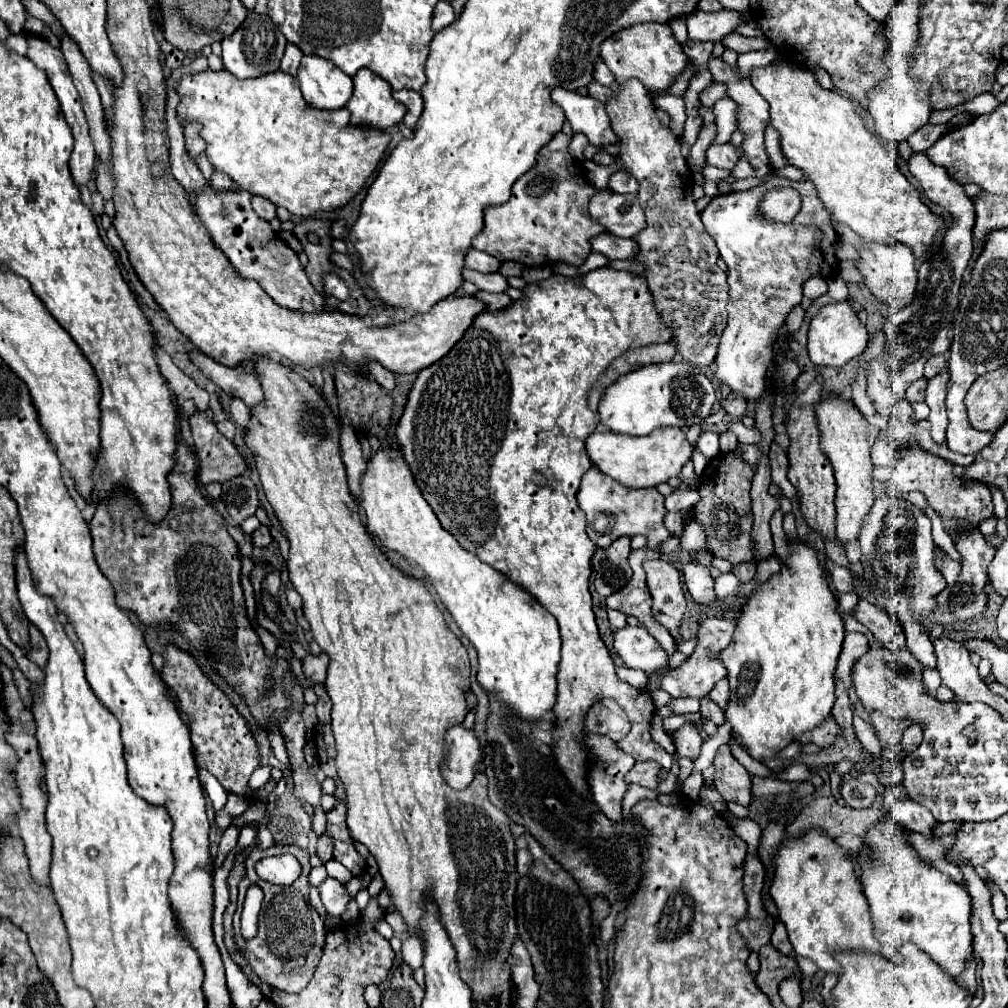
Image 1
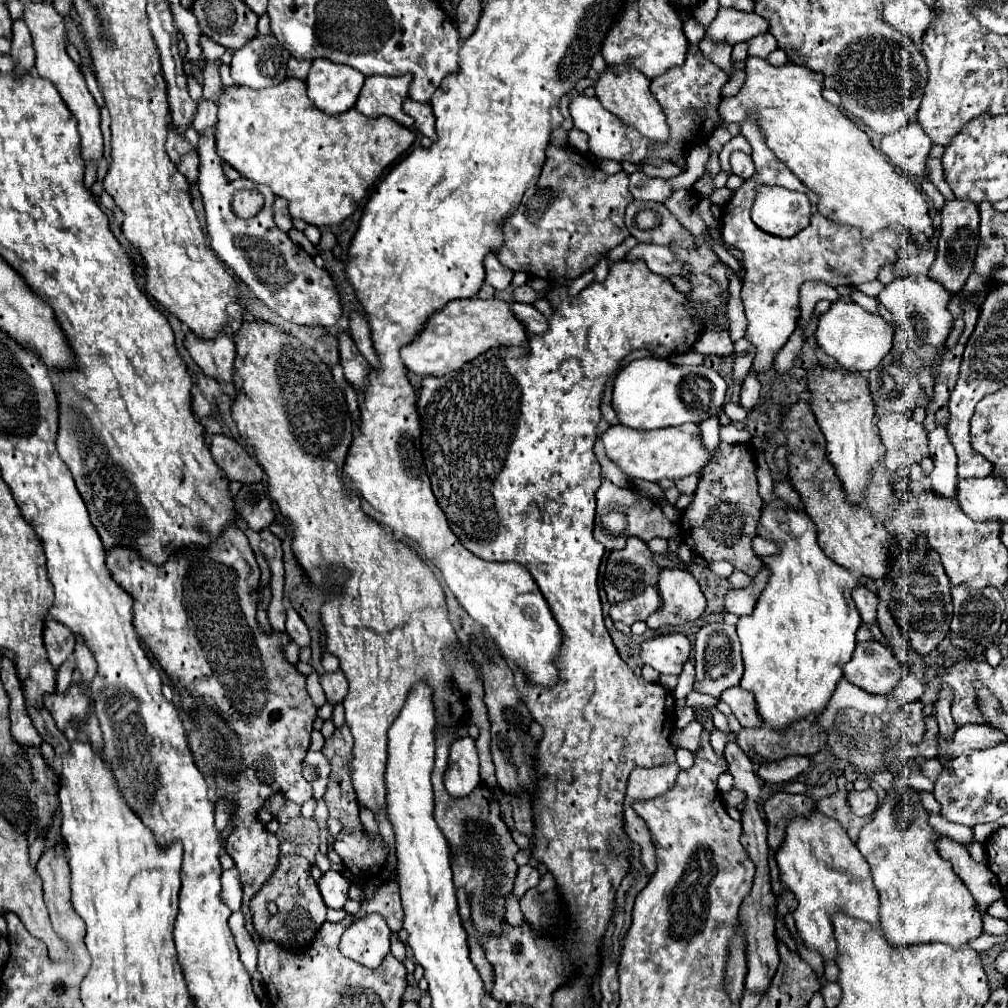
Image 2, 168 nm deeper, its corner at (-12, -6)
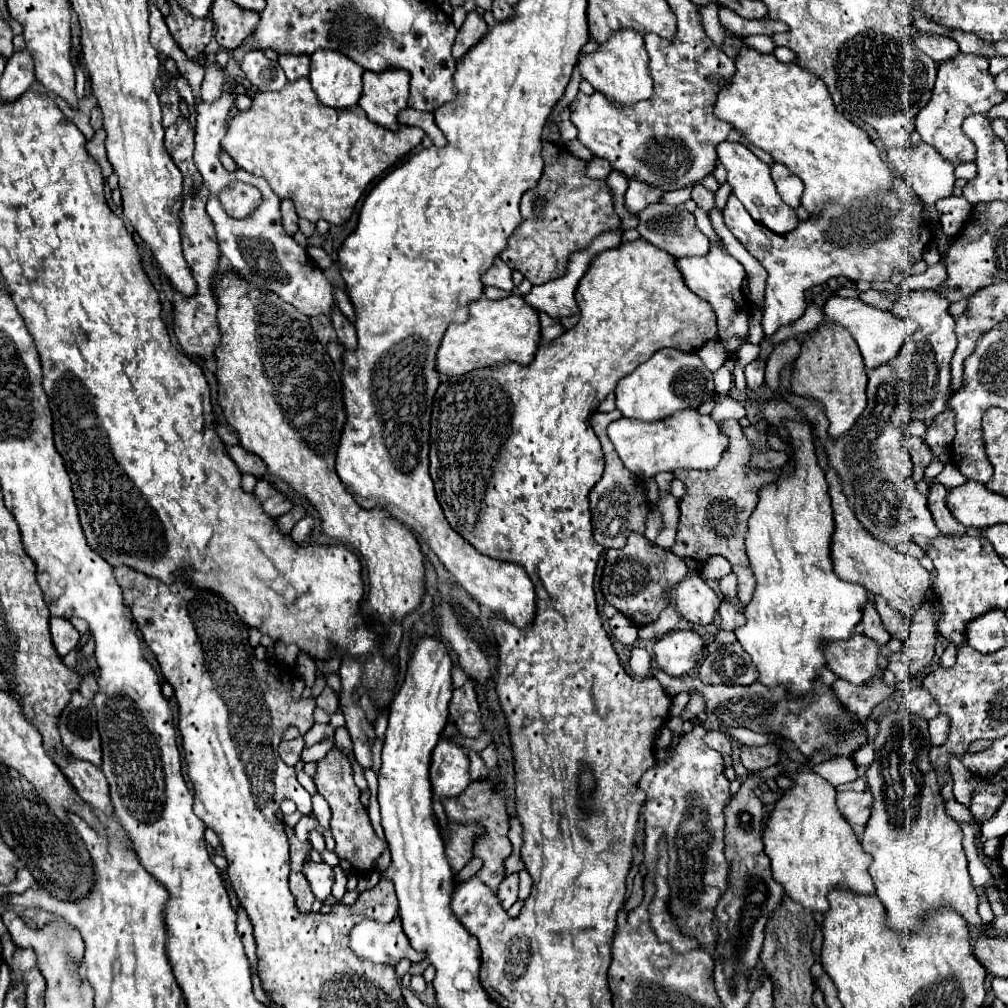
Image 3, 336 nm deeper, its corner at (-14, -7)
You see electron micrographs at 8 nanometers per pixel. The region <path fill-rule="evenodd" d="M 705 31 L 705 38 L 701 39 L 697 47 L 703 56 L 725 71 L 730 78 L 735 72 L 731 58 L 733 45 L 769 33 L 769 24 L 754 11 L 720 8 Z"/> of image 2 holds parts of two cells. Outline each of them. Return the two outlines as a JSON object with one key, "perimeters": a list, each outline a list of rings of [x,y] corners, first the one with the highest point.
{"perimeters":[[[[720,8],[705,31],[706,39],[733,46],[769,33],[769,24],[754,11]]],[[[703,38],[697,47],[700,48],[703,56],[708,58],[711,63],[720,67],[722,71],[725,71],[728,78],[734,75],[735,69],[731,58],[733,46],[728,45],[727,43],[718,43],[710,41],[710,39]]]]}

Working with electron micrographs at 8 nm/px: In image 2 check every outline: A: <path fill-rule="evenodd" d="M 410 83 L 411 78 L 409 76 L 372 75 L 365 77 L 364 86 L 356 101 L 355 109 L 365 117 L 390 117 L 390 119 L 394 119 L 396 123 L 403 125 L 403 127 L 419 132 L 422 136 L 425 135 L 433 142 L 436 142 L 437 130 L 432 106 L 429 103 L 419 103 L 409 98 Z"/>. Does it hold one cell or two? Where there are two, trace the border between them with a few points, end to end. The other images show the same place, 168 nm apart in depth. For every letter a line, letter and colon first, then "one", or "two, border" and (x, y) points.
A: two, border (408, 98), (403, 102), (401, 108), (413, 118), (413, 129)

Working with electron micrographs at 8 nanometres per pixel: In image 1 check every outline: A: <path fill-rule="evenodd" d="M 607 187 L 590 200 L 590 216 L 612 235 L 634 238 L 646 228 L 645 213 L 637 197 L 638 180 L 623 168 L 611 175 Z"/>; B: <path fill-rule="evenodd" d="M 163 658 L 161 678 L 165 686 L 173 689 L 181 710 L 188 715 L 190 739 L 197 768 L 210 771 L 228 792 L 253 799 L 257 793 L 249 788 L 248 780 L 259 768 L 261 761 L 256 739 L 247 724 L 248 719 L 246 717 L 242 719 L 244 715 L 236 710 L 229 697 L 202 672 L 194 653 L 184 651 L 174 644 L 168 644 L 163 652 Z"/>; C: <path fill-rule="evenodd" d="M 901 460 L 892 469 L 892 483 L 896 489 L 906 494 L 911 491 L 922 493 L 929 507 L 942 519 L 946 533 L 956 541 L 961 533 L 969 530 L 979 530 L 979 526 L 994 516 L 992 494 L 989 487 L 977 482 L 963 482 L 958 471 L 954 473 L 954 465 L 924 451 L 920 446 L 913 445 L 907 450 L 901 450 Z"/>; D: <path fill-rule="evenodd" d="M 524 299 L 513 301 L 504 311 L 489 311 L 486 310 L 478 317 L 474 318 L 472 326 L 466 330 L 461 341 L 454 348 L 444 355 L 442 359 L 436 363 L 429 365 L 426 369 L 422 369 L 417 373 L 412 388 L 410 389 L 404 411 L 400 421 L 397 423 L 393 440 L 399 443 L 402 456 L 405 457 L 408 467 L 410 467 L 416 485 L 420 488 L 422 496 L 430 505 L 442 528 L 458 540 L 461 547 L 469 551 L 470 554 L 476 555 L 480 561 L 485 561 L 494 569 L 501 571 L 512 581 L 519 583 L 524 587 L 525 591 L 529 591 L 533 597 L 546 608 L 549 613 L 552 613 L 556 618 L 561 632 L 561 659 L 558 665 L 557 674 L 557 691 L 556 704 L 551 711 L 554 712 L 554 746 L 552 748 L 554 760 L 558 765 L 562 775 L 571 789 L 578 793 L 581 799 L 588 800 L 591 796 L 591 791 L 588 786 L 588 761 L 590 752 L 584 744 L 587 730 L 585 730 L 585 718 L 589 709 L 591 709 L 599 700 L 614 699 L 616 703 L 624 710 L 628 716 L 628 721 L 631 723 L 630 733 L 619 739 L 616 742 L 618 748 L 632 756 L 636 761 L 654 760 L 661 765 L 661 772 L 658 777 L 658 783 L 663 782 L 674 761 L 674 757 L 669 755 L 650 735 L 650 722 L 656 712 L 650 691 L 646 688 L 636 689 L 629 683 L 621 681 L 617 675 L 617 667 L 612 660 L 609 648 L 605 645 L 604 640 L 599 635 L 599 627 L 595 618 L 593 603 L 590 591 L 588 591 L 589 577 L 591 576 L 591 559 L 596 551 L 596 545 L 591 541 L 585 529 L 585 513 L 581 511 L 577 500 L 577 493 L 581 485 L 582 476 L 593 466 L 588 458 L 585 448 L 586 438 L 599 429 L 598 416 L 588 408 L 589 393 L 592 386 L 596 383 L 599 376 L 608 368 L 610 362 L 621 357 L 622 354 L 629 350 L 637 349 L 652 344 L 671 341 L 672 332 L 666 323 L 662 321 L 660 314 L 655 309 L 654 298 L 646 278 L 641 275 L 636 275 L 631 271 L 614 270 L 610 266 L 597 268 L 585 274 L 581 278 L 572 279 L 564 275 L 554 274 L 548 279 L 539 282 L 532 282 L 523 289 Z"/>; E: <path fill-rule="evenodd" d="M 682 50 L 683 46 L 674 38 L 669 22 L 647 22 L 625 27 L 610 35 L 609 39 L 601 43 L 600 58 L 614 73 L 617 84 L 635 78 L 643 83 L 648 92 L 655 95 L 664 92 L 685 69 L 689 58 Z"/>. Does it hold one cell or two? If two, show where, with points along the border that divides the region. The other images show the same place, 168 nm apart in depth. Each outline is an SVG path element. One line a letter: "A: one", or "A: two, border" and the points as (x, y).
A: two, border (608, 189), (618, 193), (636, 194)
B: one
C: one
D: one
E: one

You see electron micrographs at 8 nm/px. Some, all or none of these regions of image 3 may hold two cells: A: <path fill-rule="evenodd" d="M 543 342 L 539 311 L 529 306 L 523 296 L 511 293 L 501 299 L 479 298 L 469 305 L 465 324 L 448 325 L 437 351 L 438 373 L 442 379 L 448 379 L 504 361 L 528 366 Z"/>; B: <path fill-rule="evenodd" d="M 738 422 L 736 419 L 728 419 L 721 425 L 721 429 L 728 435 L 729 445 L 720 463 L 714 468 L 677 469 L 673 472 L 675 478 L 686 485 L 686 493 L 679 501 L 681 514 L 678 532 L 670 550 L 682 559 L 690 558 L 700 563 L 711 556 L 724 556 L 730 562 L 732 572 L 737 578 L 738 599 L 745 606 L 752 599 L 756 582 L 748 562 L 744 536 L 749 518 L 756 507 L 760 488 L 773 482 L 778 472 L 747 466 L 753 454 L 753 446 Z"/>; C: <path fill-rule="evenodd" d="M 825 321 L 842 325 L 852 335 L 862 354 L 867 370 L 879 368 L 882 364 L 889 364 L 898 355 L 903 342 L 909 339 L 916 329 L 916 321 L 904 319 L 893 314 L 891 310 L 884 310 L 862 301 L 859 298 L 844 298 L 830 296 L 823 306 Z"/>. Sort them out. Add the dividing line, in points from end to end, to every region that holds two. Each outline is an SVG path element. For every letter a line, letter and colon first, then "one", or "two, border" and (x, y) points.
A: one
B: one
C: one

